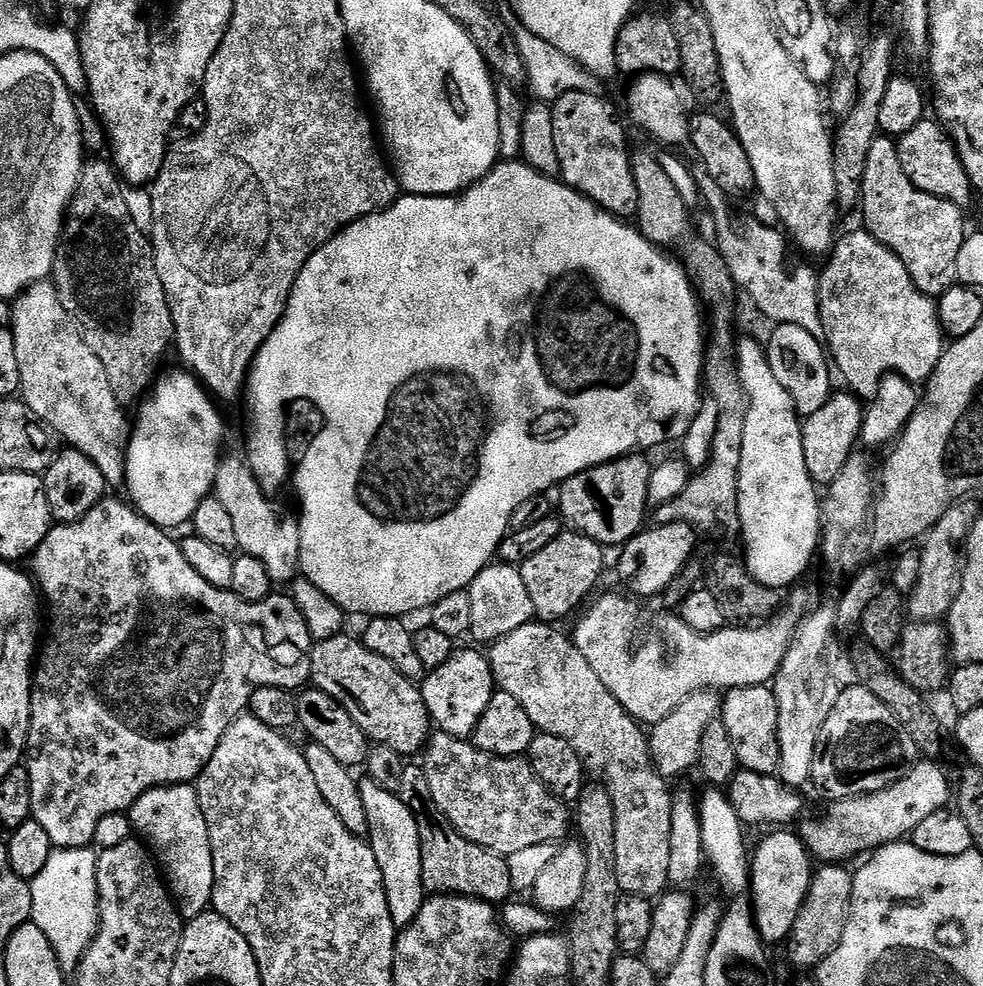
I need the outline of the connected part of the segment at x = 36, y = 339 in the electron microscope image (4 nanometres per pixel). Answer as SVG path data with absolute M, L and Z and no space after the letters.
M39 280L20 293L11 307L10 327L14 334L14 346L18 350L19 395L43 424L65 440L63 443L67 447L77 448L94 462L94 466L98 466L98 470L102 470L102 478L106 478L109 489L123 489L126 484L124 454L128 451L130 420L124 417L125 409L110 386L110 378L106 378L106 370L102 370L102 362L98 362L94 350L86 346L83 332L66 306L62 306L55 284Z

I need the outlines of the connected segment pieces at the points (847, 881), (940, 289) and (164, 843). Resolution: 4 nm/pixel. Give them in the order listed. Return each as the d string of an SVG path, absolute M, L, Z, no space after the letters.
M824 864L817 867L812 873L812 885L806 894L806 902L798 914L798 922L794 922L794 930L786 941L788 956L800 968L819 969L820 963L833 952L833 950L842 942L842 934L846 930L846 922L850 914L852 905L852 878L853 873L847 872L847 867L840 864Z
M881 134L870 146L864 175L863 208L863 227L903 262L914 286L918 286L924 296L938 298L946 294L946 290L957 287L958 250L962 250L966 235L965 213L954 202L918 190L918 186L906 178L902 162L898 162L893 137Z
M170 784L167 788L152 788L134 802L130 819L135 835L162 865L181 917L190 921L209 911L214 890L214 854L195 787L192 784Z

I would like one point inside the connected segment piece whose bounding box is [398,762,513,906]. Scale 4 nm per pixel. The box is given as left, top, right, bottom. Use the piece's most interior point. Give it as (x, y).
(451, 865)

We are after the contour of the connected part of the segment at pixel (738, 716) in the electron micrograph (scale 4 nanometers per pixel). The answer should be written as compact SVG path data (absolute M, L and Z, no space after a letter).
M759 684L727 689L722 696L719 719L724 721L730 742L734 742L734 754L738 754L743 771L767 776L779 773L778 702L771 687Z

